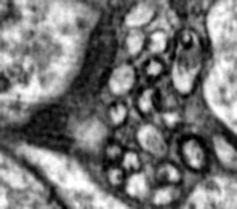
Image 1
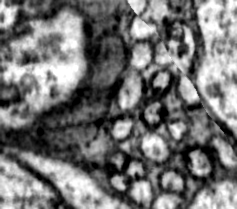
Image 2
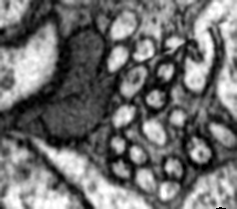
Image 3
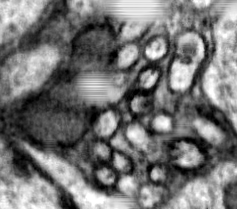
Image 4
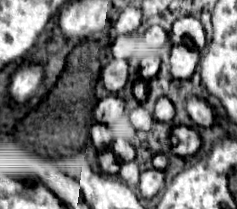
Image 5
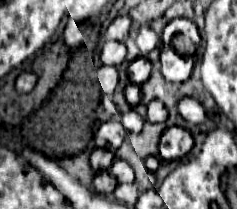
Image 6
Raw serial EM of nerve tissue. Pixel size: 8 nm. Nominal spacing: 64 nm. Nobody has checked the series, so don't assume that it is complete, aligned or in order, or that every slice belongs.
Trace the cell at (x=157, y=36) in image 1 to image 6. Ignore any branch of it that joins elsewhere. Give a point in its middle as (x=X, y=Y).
(x=147, y=40)

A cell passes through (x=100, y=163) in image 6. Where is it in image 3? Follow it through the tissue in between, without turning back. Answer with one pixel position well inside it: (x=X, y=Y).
(x=118, y=141)

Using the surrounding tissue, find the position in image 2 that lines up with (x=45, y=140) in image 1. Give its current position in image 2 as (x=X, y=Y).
(x=52, y=151)

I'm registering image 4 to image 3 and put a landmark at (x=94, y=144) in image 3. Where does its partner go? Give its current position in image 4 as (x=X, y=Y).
(x=81, y=151)

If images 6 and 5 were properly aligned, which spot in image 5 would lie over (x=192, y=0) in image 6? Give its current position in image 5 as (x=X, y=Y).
(x=198, y=0)

